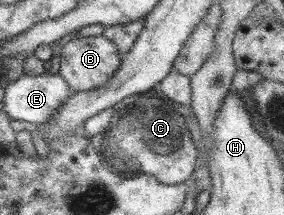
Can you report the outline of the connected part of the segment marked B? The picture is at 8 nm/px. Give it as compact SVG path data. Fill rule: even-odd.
M103 34L97 36L75 37L64 44L61 50L59 76L68 83L72 92L86 92L104 86L122 65L118 46Z

